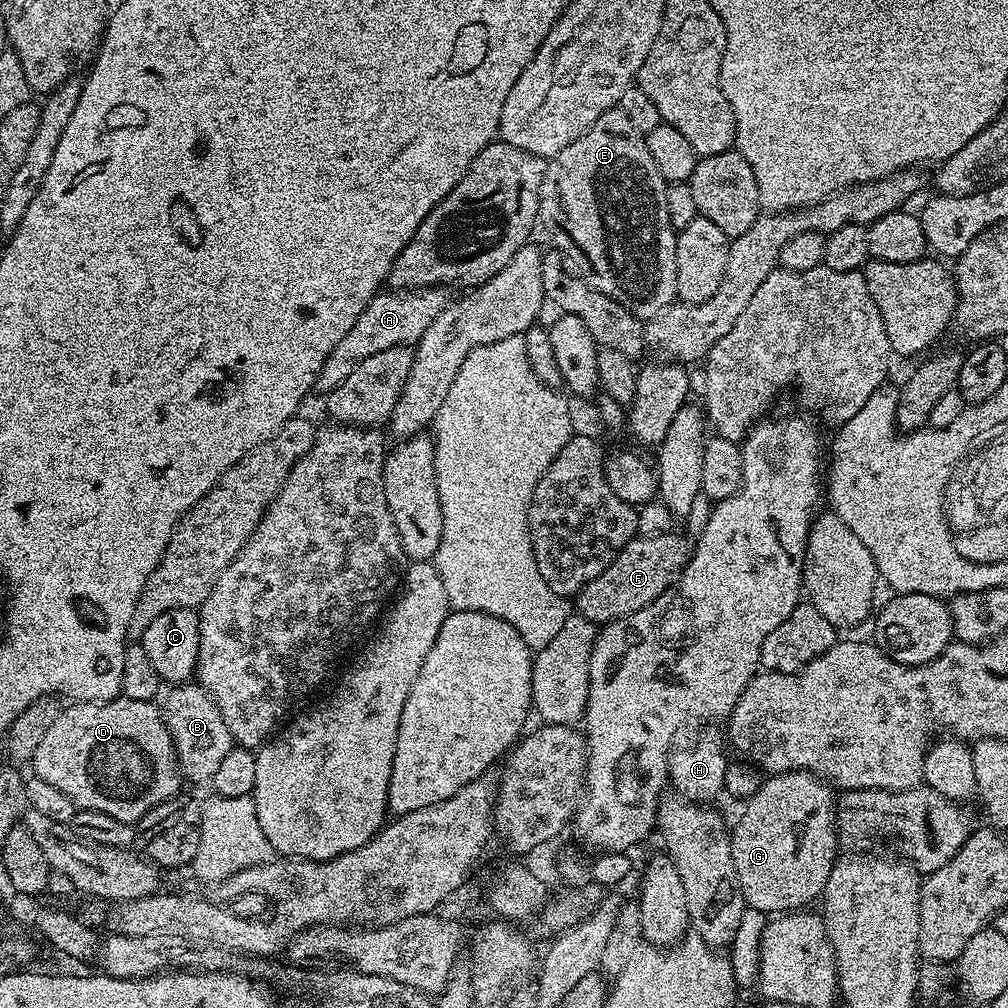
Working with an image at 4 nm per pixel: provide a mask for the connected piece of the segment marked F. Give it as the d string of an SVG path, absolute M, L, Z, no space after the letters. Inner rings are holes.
M675 531L663 532L657 536L637 535L617 554L614 562L594 578L575 597L574 608L590 622L603 626L620 620L623 616L650 606L666 589L671 588L680 571L688 563L690 544Z

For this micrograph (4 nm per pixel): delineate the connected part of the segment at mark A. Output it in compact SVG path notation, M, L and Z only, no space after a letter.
M444 286L419 290L381 290L377 292L376 297L366 306L366 310L362 310L362 314L358 314L358 322L354 326L350 326L350 330L346 330L342 342L338 342L338 346L334 346L334 350L330 350L324 363L324 369L320 371L320 376L316 380L316 388L319 391L322 390L321 393L324 394L333 392L360 363L366 362L366 358L372 357L373 354L382 354L382 350L390 350L390 346L415 345L416 341L422 338L422 334L426 334L426 330L430 330L430 324L442 314L444 308L448 307L450 303L448 292L449 289Z

